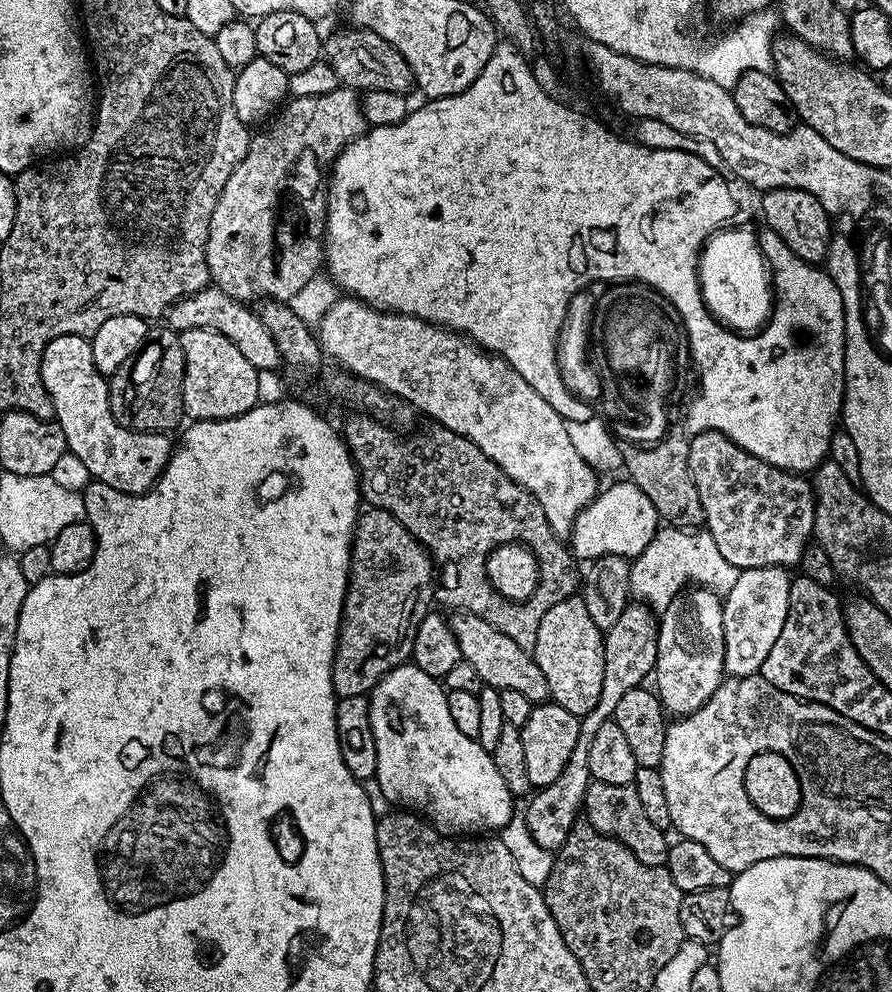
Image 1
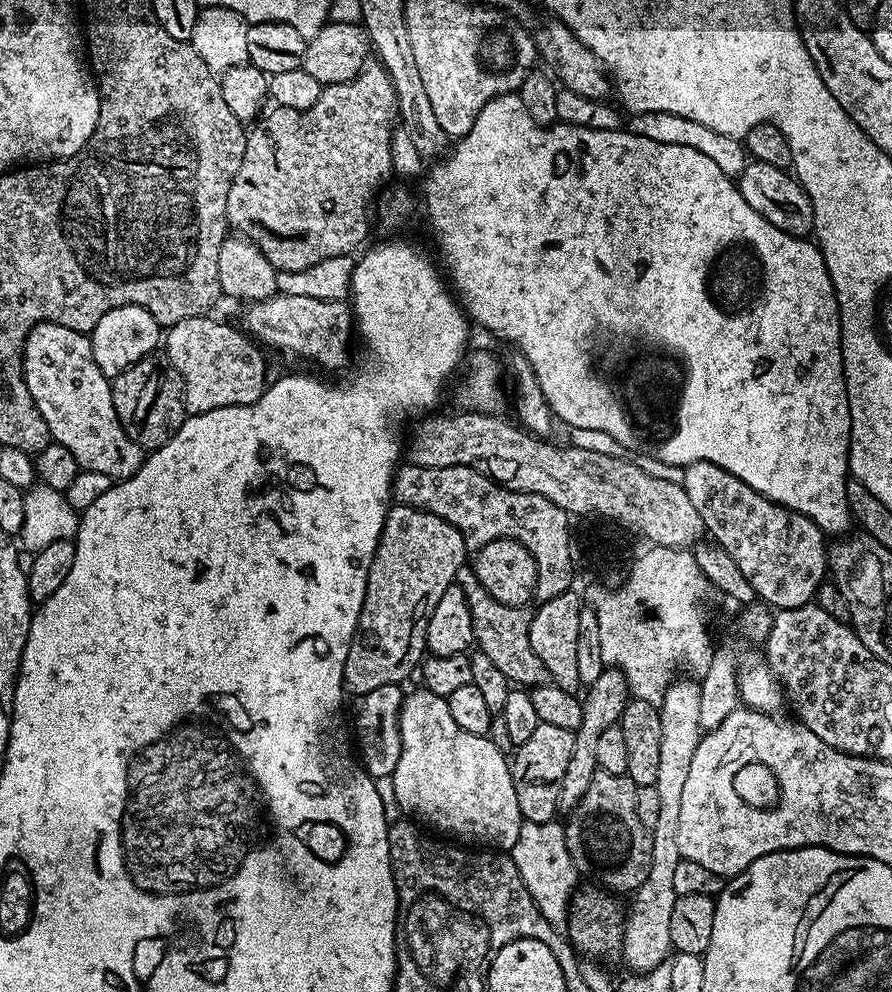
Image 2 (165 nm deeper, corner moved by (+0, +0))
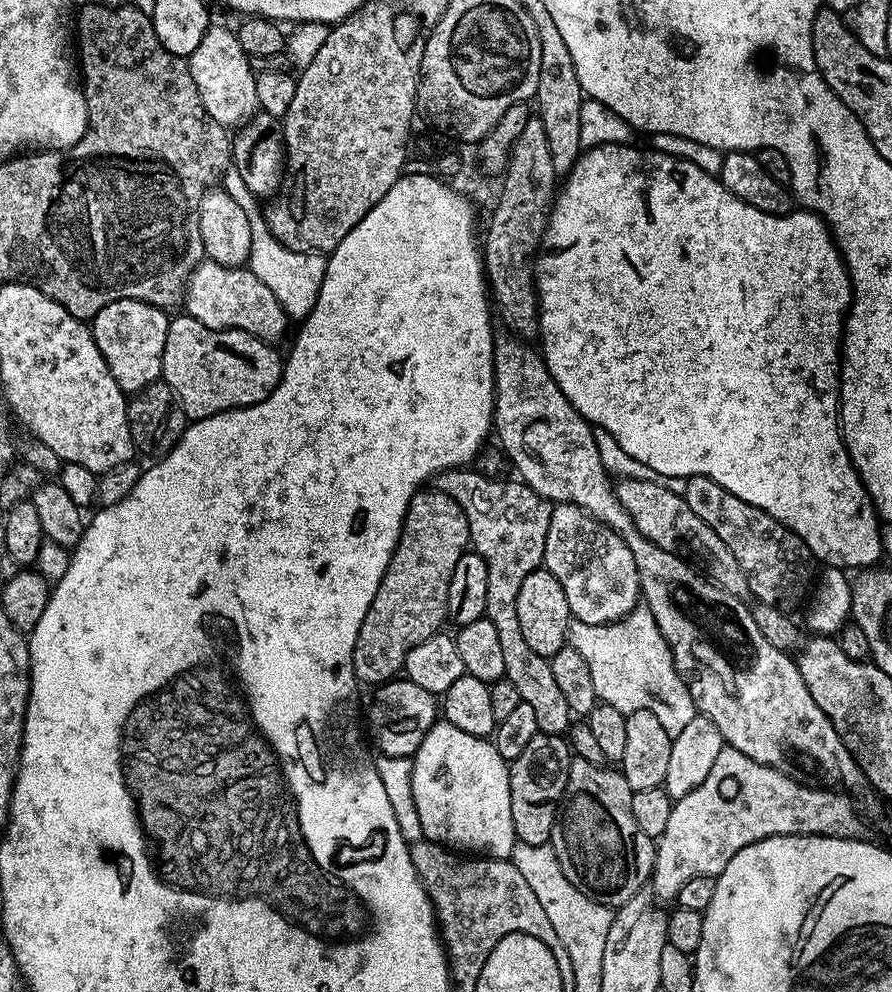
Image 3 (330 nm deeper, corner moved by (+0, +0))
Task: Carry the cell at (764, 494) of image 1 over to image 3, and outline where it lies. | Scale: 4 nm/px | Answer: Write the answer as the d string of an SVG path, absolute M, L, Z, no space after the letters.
M689 476L687 481L682 494L684 500L690 510L694 510L694 514L698 514L698 518L702 518L702 522L706 522L706 526L710 526L710 530L714 530L714 534L718 534L726 546L730 546L730 554L734 554L742 570L746 570L752 596L759 603L780 608L786 613L798 607L804 595L806 600L814 584L814 557L806 542L802 542L794 530L766 514L766 510L758 510L758 506L742 502L742 498L718 486L718 482L705 476Z

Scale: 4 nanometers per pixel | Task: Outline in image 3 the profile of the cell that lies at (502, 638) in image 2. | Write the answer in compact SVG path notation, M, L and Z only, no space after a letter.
M468 466L448 468L434 478L437 492L450 494L468 519L471 547L486 562L488 575L487 619L494 622L498 639L502 641L502 654L506 657L504 675L518 689L520 703L531 706L541 732L564 736L574 723L570 702L562 698L562 689L554 678L549 657L534 654L522 634L518 623L516 599L528 575L541 567L546 550L546 530L550 530L553 505L530 487L507 488L500 480L491 480L480 472L471 472Z

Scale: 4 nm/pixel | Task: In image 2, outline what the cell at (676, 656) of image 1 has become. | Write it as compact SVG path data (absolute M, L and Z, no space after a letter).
M677 678L668 687L663 702L658 706L662 718L662 747L655 786L658 790L660 809L658 822L650 829L650 874L646 874L646 882L642 882L642 886L636 889L636 901L633 902L632 908L630 904L624 921L622 960L625 960L632 967L631 971L636 974L657 968L669 959L673 951L670 942L670 913L674 911L677 898L674 890L674 869L682 858L678 850L678 818L682 811L682 790L690 774L690 762L694 759L694 750L698 750L702 735L698 716L698 710L701 709L699 694L700 686L695 679L692 681Z

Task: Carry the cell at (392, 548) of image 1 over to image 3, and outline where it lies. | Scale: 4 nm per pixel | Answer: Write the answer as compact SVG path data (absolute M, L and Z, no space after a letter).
M432 486L416 492L404 516L390 566L358 630L354 657L369 656L372 660L399 665L404 653L415 644L437 635L443 629L440 627L446 624L454 566L458 566L458 558L469 544L468 519L450 494L437 492Z

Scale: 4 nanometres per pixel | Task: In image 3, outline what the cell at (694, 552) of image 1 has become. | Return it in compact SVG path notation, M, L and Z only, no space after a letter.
M637 606L624 619L615 620L612 624L583 624L581 620L573 619L568 625L568 644L578 650L582 658L586 658L599 703L614 706L614 710L622 710L626 714L634 710L650 710L650 714L662 722L662 727L670 737L680 734L690 724L690 720L697 716L696 703L685 677L677 670L670 646L647 606Z

